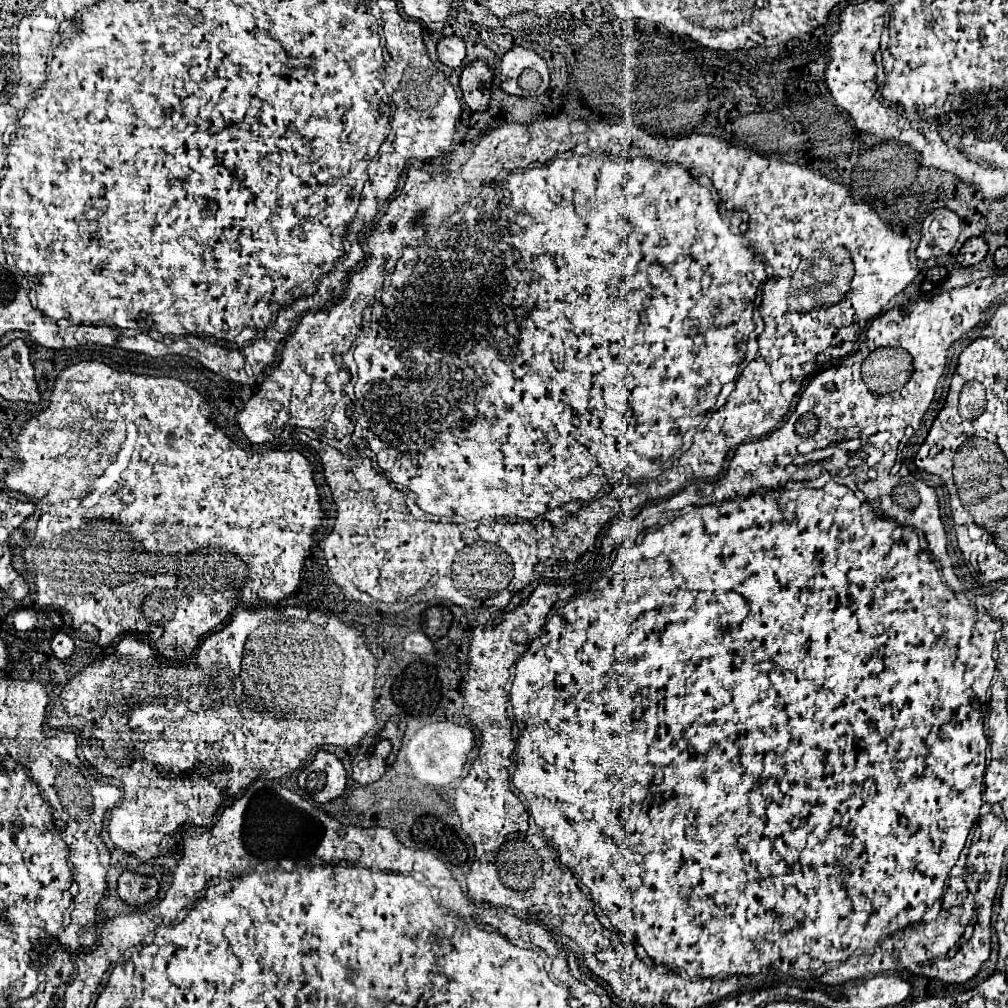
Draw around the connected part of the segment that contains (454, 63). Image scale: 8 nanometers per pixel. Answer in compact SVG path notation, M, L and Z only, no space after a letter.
M441 37L437 43L437 55L439 61L447 67L459 67L465 57L465 43L459 37Z

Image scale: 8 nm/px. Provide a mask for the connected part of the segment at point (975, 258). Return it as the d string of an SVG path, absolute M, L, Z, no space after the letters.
M971 237L969 241L965 241L965 245L961 247L959 255L957 255L957 261L963 265L963 267L969 267L969 265L977 265L985 259L989 251L989 245L983 237Z

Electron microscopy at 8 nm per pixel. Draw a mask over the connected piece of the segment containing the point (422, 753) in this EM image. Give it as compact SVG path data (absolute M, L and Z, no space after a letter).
M435 721L421 727L411 741L407 743L407 761L421 783L429 783L433 787L443 787L453 779L461 777L463 765L467 761L469 751L475 745L475 735L469 727L455 725L451 721Z

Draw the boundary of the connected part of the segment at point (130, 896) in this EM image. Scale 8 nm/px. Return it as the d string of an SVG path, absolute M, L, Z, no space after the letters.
M125 871L119 877L117 891L119 891L119 897L125 903L129 903L133 907L139 907L139 905L145 905L145 903L149 903L157 897L159 885L153 877L139 875L139 873L133 873L133 871Z

